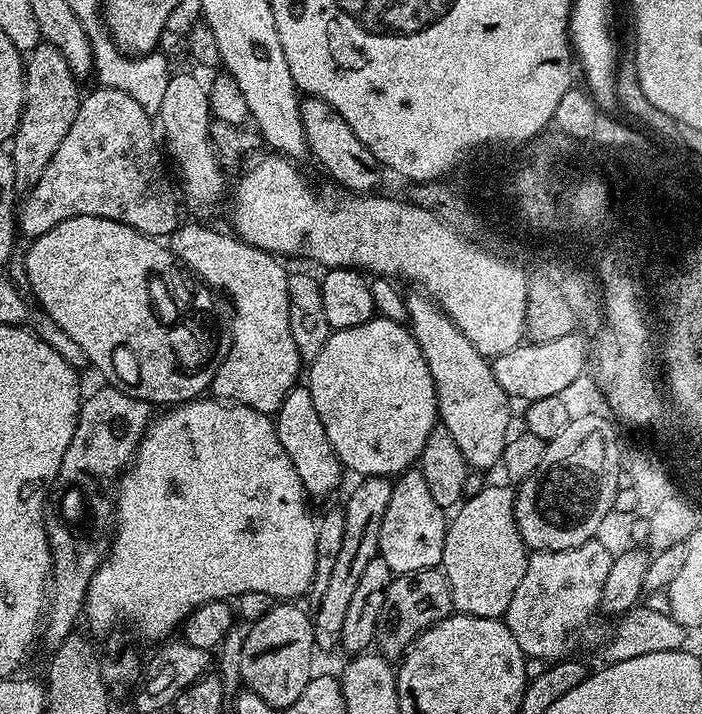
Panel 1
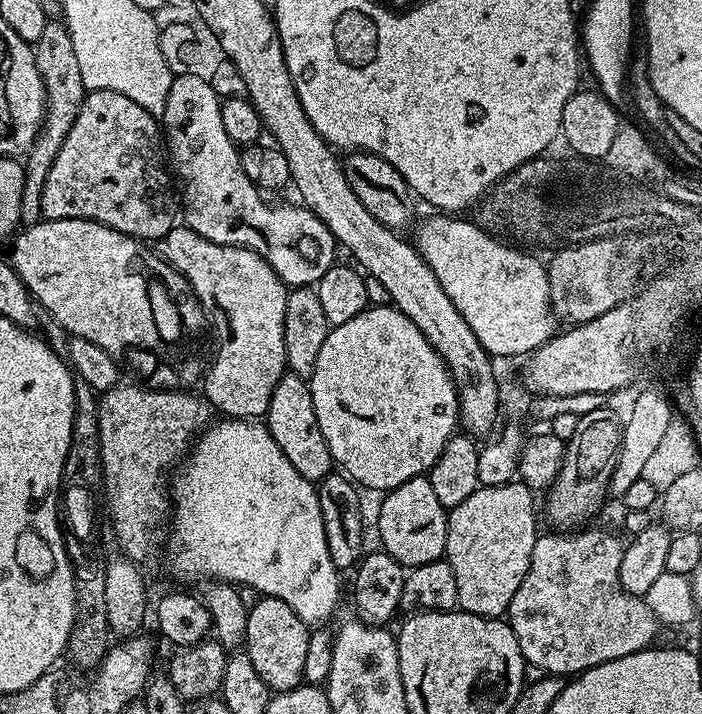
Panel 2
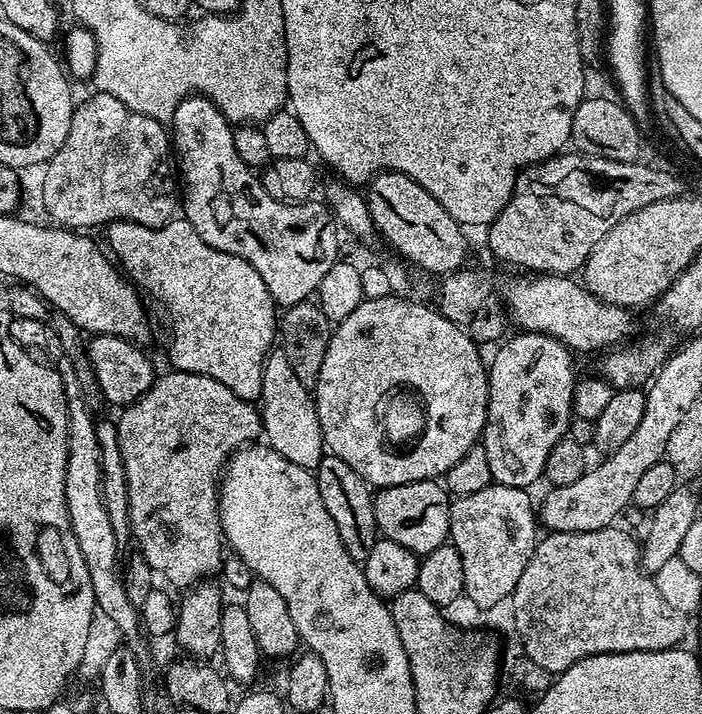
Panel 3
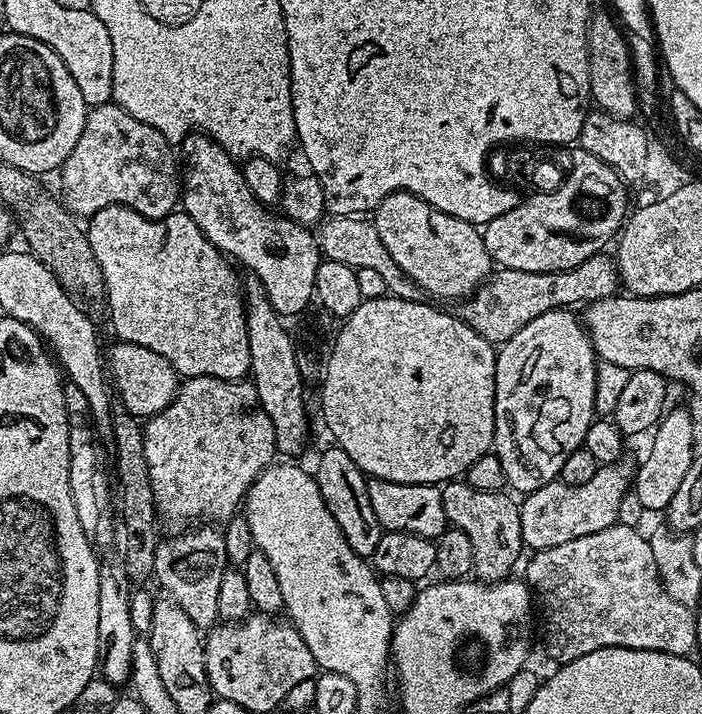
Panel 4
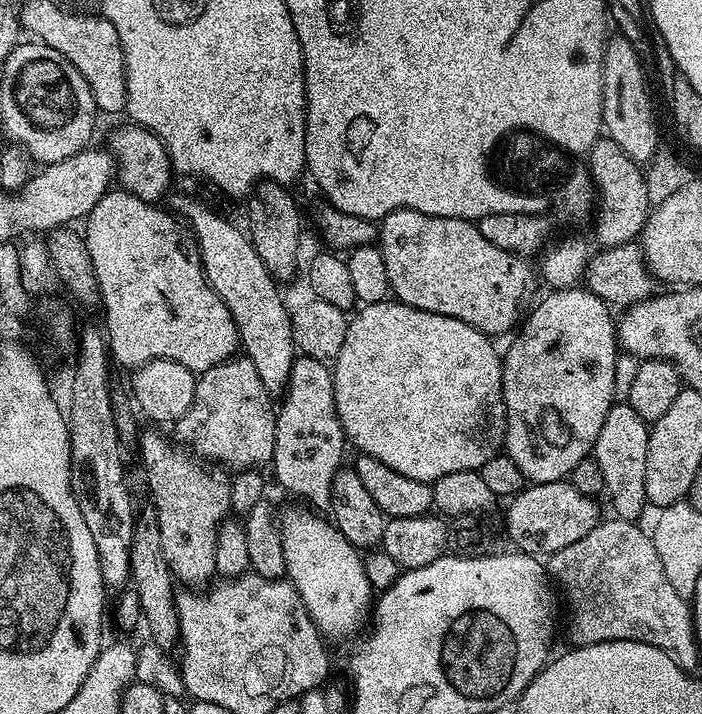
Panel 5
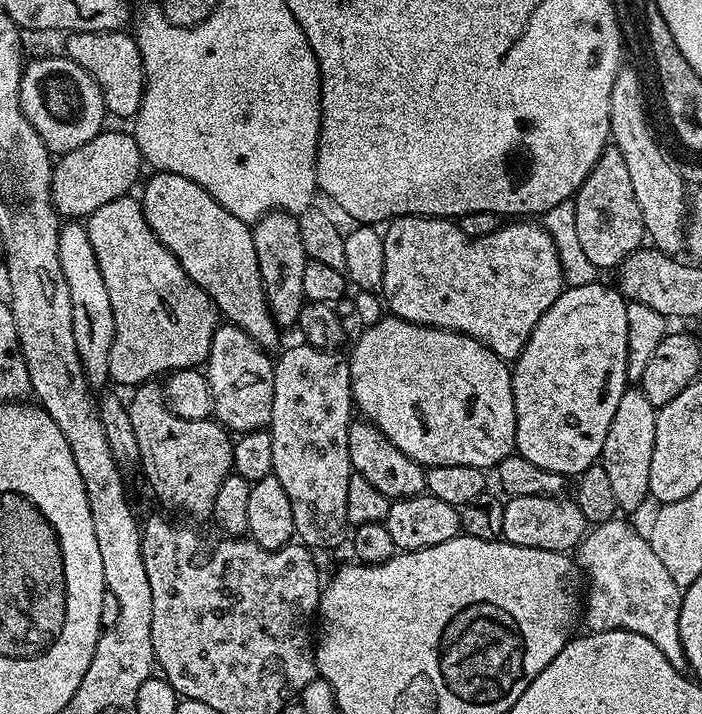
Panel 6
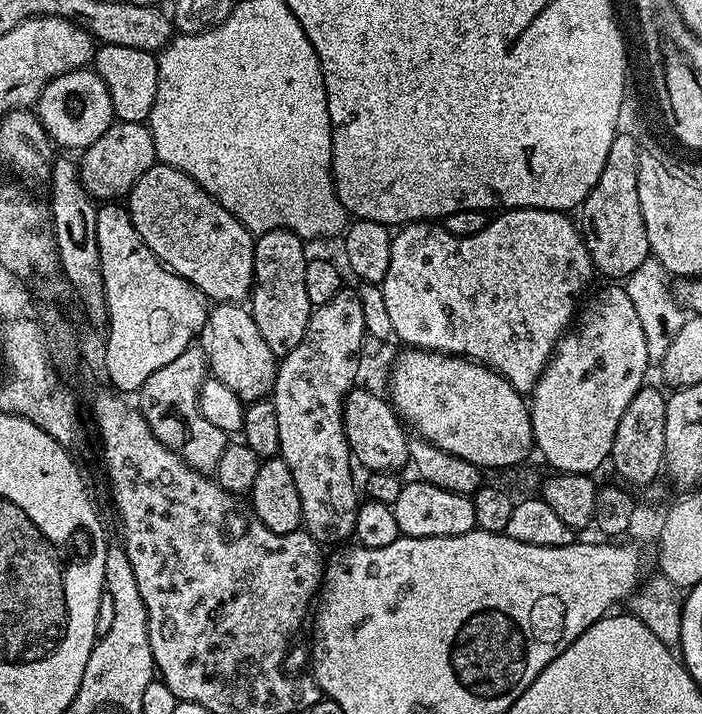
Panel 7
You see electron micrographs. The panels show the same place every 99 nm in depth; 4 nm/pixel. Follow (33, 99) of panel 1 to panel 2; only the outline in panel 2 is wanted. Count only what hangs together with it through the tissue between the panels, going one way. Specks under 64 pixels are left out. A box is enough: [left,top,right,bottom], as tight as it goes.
[19,20,86,227]

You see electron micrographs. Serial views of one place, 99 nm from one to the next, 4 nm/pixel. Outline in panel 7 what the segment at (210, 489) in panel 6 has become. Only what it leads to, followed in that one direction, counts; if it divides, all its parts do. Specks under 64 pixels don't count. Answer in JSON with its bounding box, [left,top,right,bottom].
[138,346,230,474]

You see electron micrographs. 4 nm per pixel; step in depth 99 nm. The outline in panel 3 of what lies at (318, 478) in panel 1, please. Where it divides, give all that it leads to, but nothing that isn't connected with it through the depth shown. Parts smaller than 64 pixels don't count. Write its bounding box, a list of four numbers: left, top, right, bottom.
[258,350,326,470]

